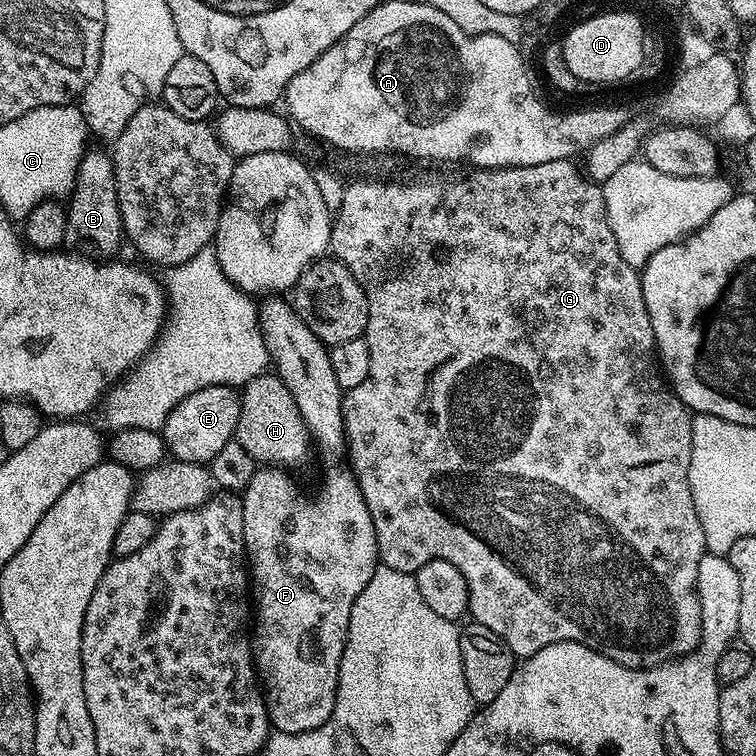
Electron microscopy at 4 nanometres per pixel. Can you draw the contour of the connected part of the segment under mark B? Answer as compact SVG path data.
M93 147L85 152L78 168L76 185L72 187L66 204L68 213L67 243L77 244L81 253L92 258L112 258L117 255L120 243L125 243L124 223L120 213L118 190L111 155Z

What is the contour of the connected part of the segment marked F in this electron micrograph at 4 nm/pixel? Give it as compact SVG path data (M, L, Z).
M260 466L242 492L244 550L254 581L252 655L268 706L271 727L286 734L302 734L332 717L342 654L348 645L350 610L378 567L376 535L370 510L351 467L332 468L317 496L304 496L279 467Z

